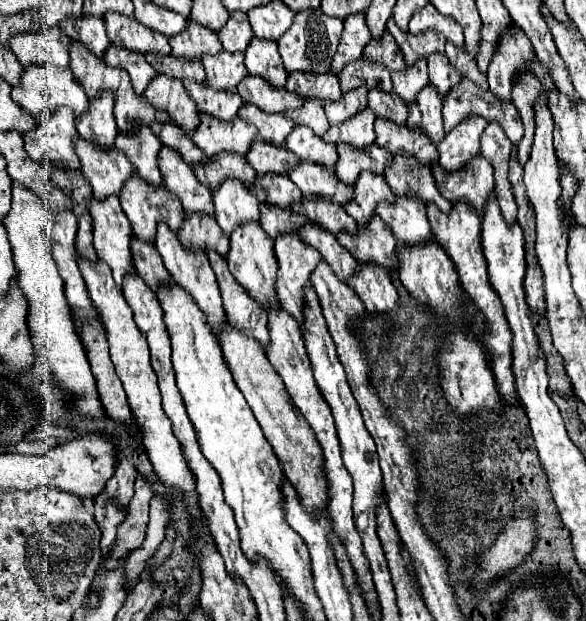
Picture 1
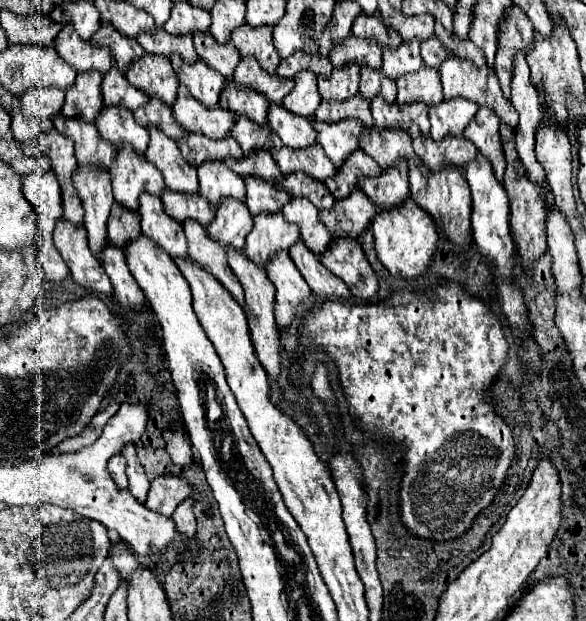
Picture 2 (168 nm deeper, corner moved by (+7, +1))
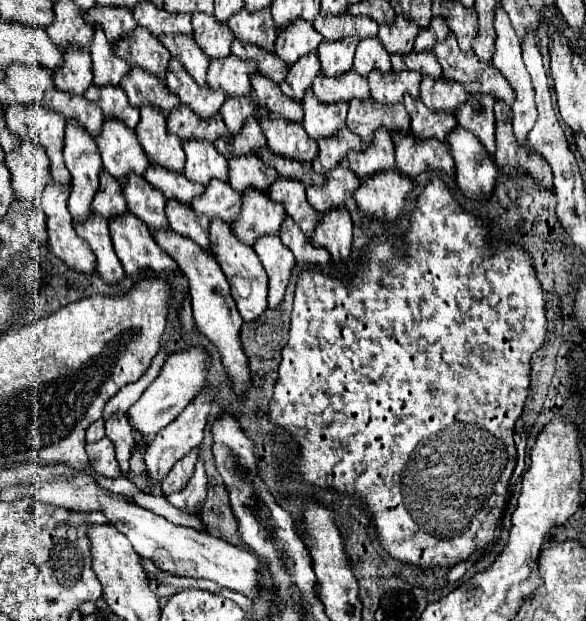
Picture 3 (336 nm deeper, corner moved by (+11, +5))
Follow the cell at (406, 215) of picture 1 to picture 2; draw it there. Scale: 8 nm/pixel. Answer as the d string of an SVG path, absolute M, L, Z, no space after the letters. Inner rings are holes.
M404 160L394 162L388 170L382 170L380 176L376 178L360 178L358 188L362 188L378 208L398 206L410 196L406 162Z

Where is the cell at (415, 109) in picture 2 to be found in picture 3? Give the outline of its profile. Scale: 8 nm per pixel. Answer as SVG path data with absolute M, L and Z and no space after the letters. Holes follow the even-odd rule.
M372 70L372 74L368 76L370 96L374 102L378 102L382 106L400 104L406 94L410 94L412 98L418 100L420 98L420 82L422 82L422 78L418 72L380 74L380 72Z

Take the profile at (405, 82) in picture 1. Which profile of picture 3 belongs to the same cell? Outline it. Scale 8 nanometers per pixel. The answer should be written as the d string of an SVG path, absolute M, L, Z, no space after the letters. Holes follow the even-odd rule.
M396 16L392 26L380 26L378 38L382 46L388 50L388 54L410 54L418 30L420 28L408 18Z

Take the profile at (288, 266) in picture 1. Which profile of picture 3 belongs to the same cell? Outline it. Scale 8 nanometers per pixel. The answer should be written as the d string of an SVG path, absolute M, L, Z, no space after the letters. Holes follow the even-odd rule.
M248 190L246 194L242 194L242 198L242 212L232 226L236 238L252 246L262 236L278 236L280 226L286 218L284 206L272 202L268 194L256 190Z

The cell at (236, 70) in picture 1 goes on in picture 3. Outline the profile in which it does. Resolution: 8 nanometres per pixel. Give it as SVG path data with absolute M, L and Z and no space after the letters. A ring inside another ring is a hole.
M192 14L192 26L196 44L200 44L200 48L212 60L230 56L230 44L234 40L234 34L226 24L218 22L210 14Z

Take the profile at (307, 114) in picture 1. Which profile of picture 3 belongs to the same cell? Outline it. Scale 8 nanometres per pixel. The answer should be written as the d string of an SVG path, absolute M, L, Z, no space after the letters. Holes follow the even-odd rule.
M308 54L308 58L300 58L300 62L296 62L286 80L280 84L280 90L292 98L292 100L304 100L304 94L312 88L312 82L316 78L316 74L320 74L320 62L316 54Z

